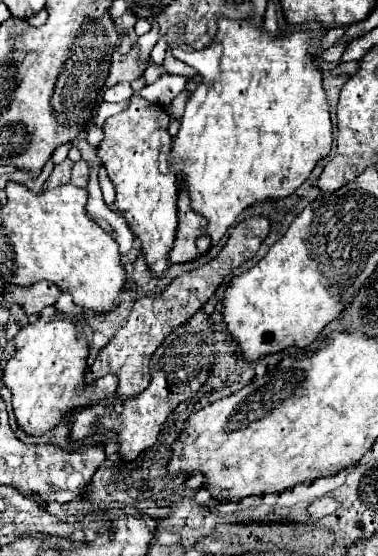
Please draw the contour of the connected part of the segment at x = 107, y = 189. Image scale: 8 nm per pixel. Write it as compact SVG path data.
M101 165L99 169L99 184L102 191L103 199L105 203L109 206L112 205L114 198L115 198L115 190L110 182L107 171L103 165Z

